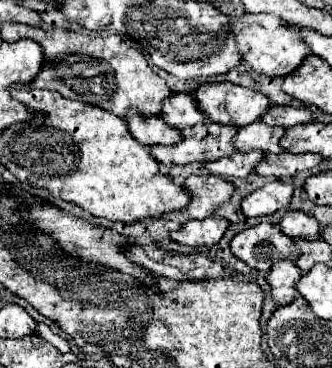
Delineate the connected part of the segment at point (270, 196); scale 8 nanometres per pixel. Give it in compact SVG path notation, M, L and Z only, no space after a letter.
M273 181L273 183L267 183L265 187L253 191L251 195L243 197L241 209L247 217L271 215L279 209L289 209L291 197L293 197L293 183Z

